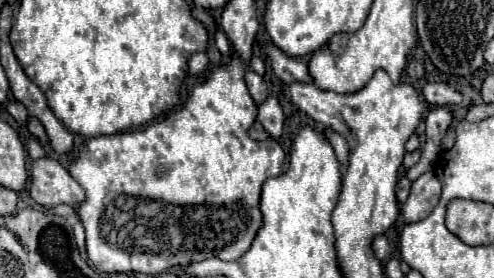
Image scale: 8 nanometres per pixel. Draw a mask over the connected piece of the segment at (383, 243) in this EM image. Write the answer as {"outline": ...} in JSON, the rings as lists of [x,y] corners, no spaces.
{"outline":[[[385,236],[375,238],[375,242],[373,242],[373,252],[375,252],[375,256],[377,256],[381,262],[387,262],[387,260],[391,258],[391,246],[389,246],[389,242],[387,242]]]}

